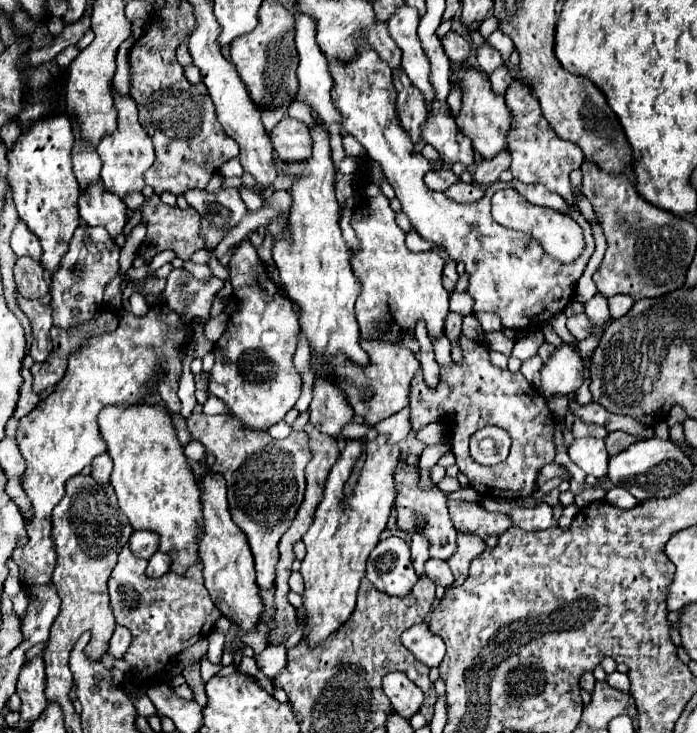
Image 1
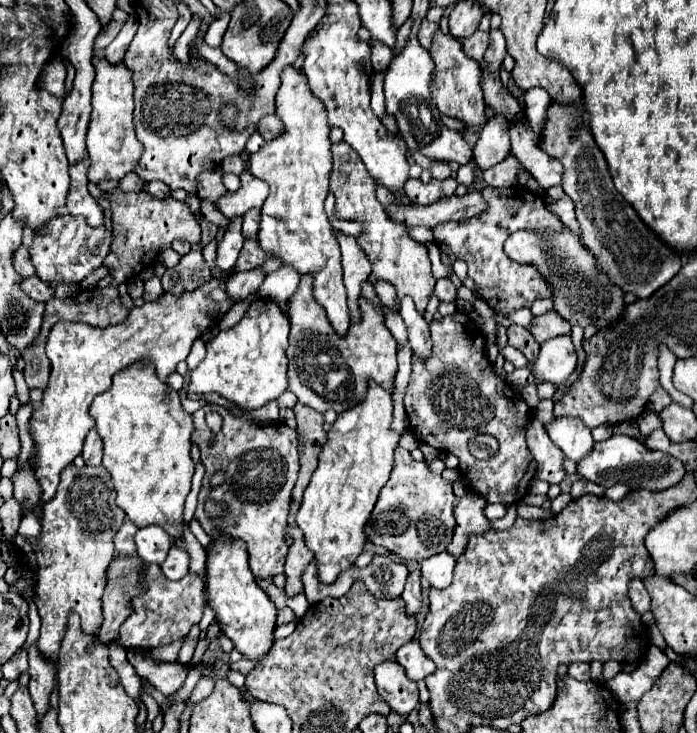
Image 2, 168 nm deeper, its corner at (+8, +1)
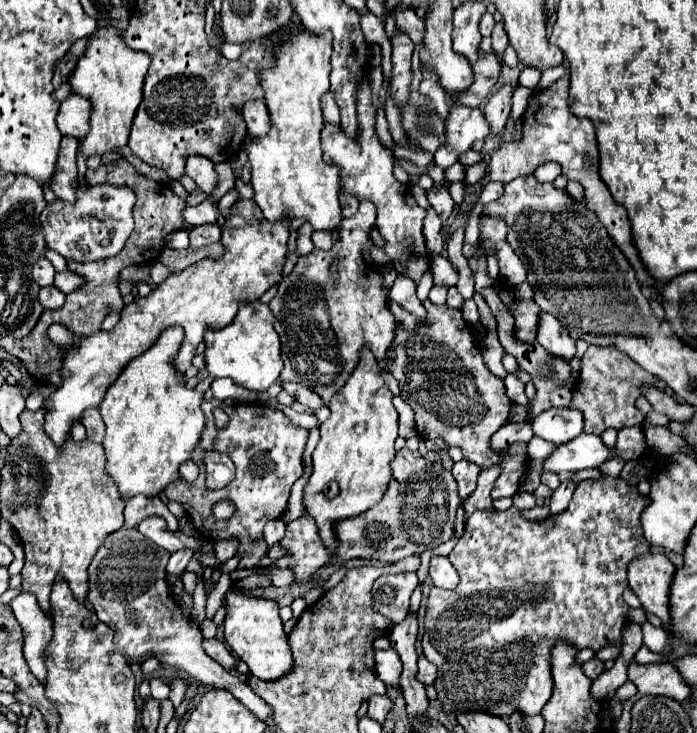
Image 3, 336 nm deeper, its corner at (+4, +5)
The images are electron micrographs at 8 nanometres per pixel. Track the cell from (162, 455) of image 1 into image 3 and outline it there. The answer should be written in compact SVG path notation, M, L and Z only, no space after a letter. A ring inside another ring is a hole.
M172 325L164 329L158 341L144 355L130 361L130 365L118 375L116 383L106 391L106 397L100 403L100 415L106 425L106 437L102 441L106 455L106 473L108 477L112 477L124 499L130 499L138 493L148 497L160 495L168 483L180 479L178 473L180 463L190 459L194 445L200 441L200 433L204 429L204 413L200 409L200 403L204 393L186 387L186 383L178 379L176 367L170 363L180 351L182 341L184 341L182 327Z

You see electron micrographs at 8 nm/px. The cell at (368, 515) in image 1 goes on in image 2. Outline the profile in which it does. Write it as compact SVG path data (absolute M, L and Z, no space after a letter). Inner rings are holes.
M370 381L366 401L340 413L334 421L328 441L320 451L318 469L304 491L304 501L296 515L296 525L304 533L304 543L312 551L316 577L320 583L334 583L336 577L350 569L366 545L366 523L378 501L380 489L390 479L392 453L401 435L390 431L392 397L388 391Z

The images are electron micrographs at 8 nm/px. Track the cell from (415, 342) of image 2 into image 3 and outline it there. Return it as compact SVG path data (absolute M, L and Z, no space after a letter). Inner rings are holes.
M398 275L392 289L390 289L390 293L388 293L388 297L392 301L396 301L400 307L404 307L406 311L410 311L412 315L416 315L418 319L426 317L426 311L424 311L420 299L416 297L416 283L410 281L408 277Z

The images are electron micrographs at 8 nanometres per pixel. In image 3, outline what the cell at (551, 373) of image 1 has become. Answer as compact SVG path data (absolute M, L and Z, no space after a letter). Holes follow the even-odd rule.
M540 311L538 317L538 343L552 355L564 357L570 361L576 353L576 341L568 335L568 329L550 313Z

